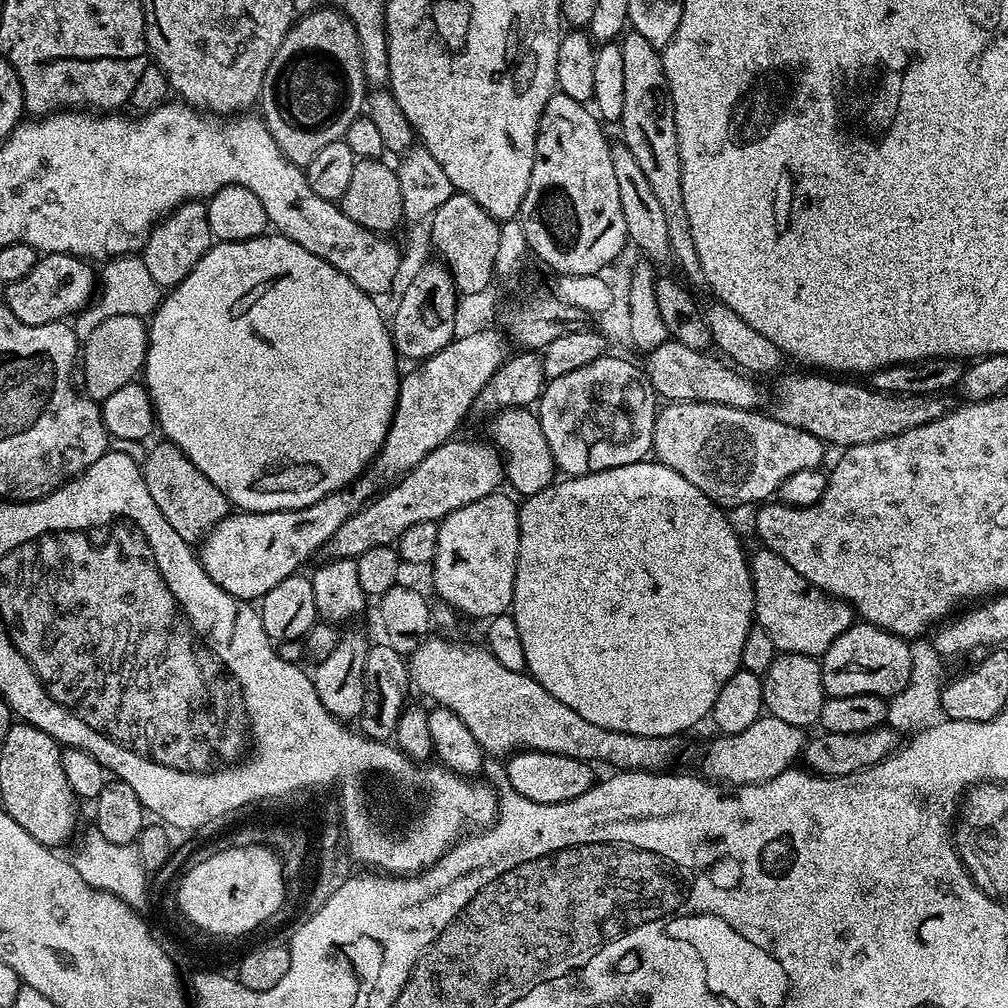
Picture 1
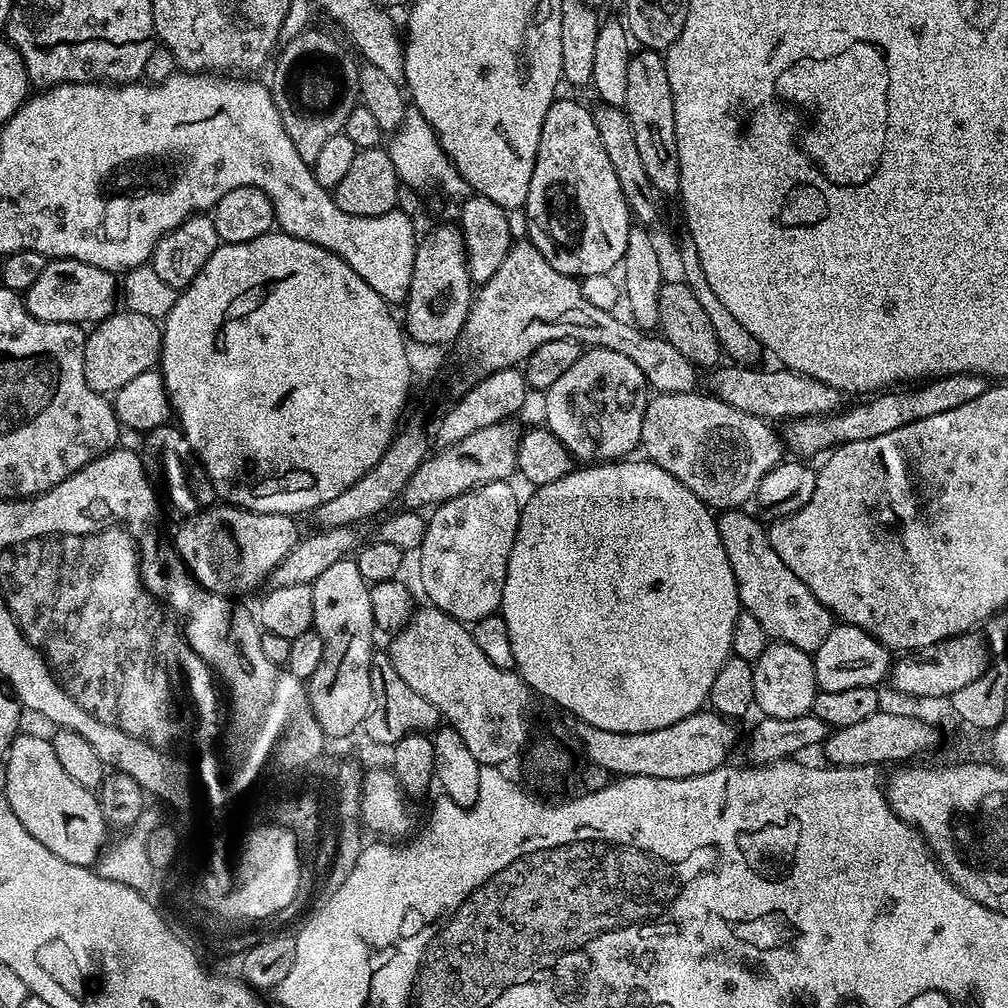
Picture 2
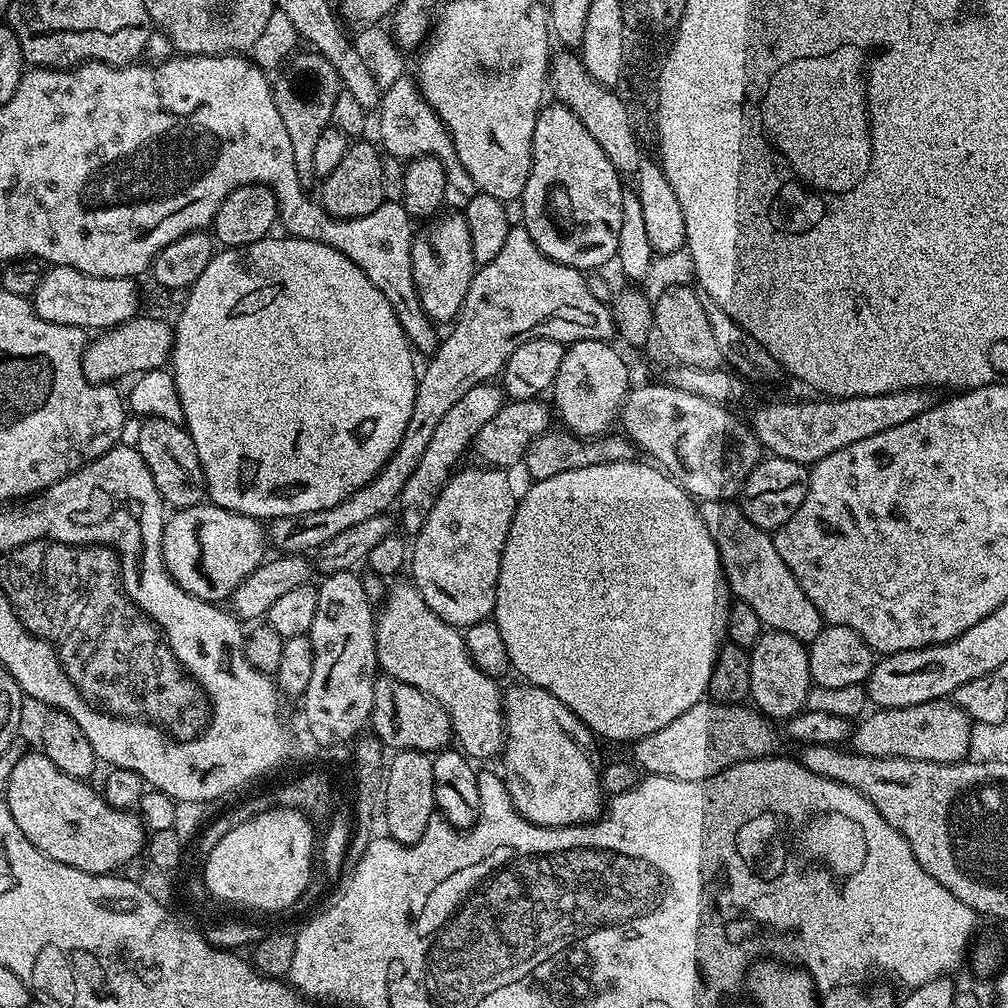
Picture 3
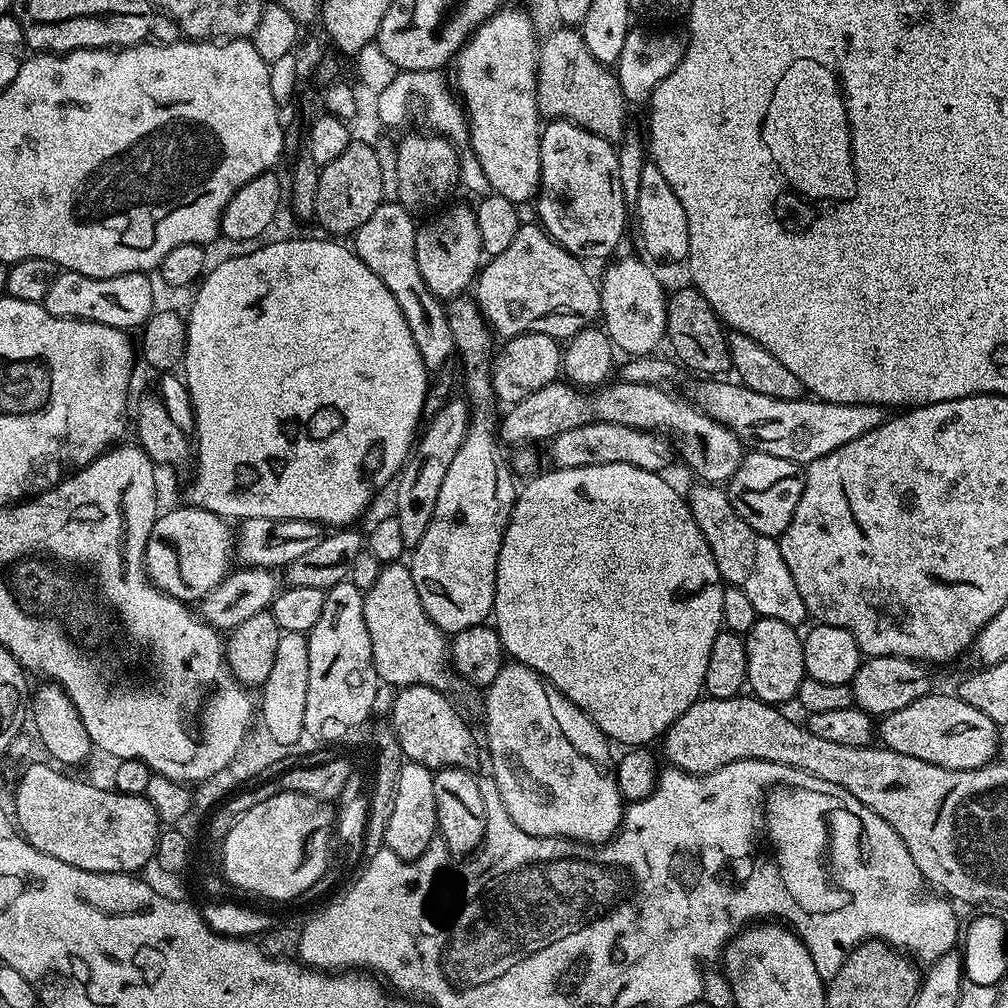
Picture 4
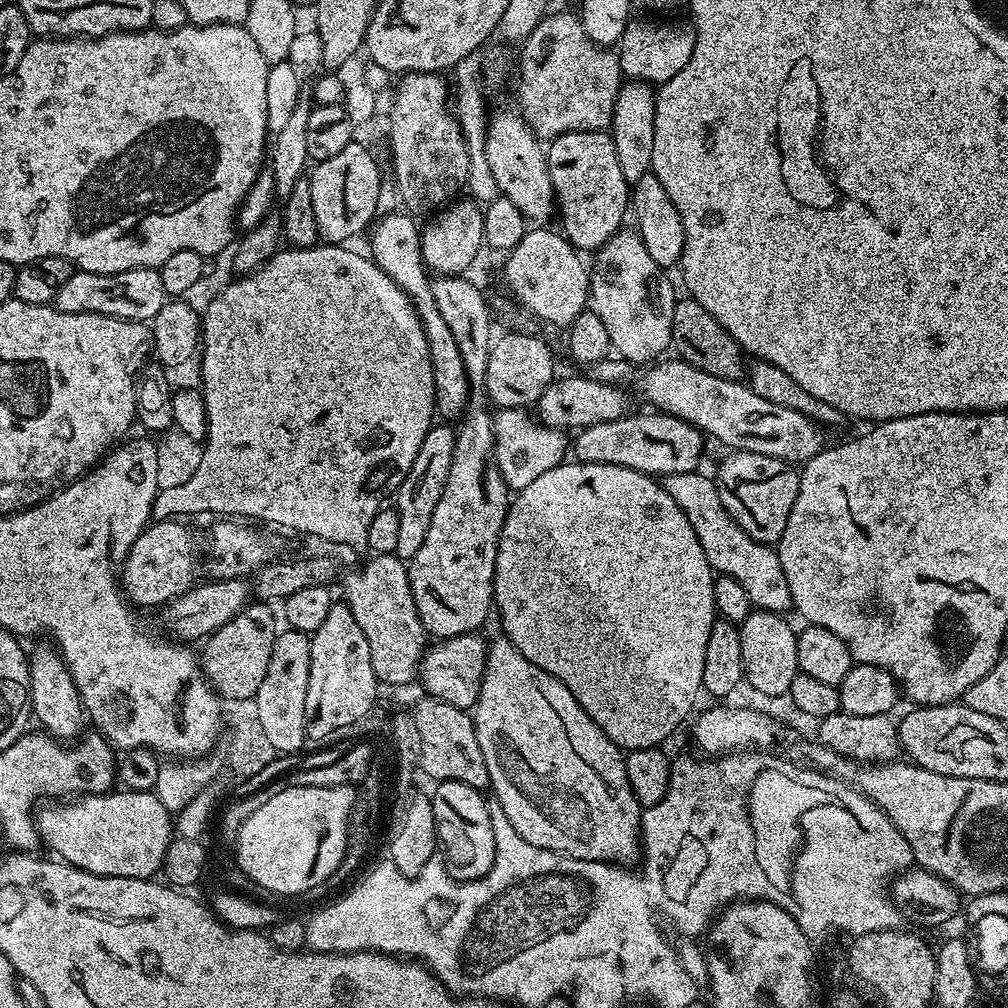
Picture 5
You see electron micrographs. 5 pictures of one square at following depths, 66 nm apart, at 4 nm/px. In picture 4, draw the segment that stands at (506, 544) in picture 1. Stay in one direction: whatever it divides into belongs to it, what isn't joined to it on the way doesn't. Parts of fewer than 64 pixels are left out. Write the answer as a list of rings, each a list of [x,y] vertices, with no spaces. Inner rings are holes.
[[[471,295],[449,299],[446,311],[456,343],[455,355],[458,360],[460,356],[464,366],[463,395],[470,409],[468,429],[450,470],[446,470],[434,518],[422,534],[422,542],[411,549],[410,567],[430,622],[445,634],[455,634],[483,624],[493,615],[496,559],[508,519],[518,504],[518,487],[512,481],[514,472],[506,456],[504,460],[505,449],[498,439],[498,401],[492,385],[494,334]]]

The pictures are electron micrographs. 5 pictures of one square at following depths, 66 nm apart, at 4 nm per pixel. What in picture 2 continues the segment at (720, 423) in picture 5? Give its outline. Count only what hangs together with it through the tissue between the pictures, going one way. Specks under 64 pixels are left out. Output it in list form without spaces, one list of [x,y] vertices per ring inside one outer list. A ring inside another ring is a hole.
[[[963,372],[958,375],[935,377],[933,380],[913,387],[916,388],[914,390],[888,390],[883,394],[876,394],[865,399],[868,400],[865,404],[856,404],[848,409],[845,407],[843,410],[830,412],[828,415],[789,419],[783,425],[785,428],[782,428],[784,447],[797,457],[808,458],[804,456],[816,456],[824,451],[827,453],[846,442],[858,442],[862,438],[878,438],[878,434],[890,434],[890,430],[909,425],[910,422],[920,421],[933,414],[965,405],[966,402],[978,398],[987,387],[988,382],[985,377],[973,372]]]

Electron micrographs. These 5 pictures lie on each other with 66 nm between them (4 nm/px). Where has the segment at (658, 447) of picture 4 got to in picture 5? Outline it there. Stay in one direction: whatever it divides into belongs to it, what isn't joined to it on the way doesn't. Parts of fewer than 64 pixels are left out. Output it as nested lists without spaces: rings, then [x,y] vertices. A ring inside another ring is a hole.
[[[644,410],[648,412],[640,412],[629,414],[627,416],[619,416],[617,420],[610,422],[597,422],[585,428],[579,429],[575,433],[574,439],[570,444],[570,452],[577,461],[585,464],[617,464],[623,468],[630,470],[638,470],[645,472],[647,476],[653,478],[663,478],[673,476],[674,474],[682,474],[683,472],[694,472],[701,467],[700,455],[704,452],[704,443],[706,437],[699,428],[695,428],[689,420],[683,420],[677,416],[669,416],[667,412],[659,410]]]

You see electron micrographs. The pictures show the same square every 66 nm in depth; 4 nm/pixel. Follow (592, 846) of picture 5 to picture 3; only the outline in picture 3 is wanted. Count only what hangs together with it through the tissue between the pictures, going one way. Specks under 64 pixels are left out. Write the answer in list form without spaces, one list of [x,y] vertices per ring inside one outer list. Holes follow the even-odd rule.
[[[527,682],[517,683],[518,686],[512,687],[503,693],[504,697],[504,719],[505,727],[509,732],[505,743],[505,751],[502,758],[504,760],[504,772],[502,771],[502,779],[505,786],[508,788],[514,806],[519,810],[520,815],[525,816],[531,824],[537,824],[538,826],[550,826],[551,828],[565,828],[571,824],[590,824],[593,820],[600,819],[602,815],[602,804],[600,808],[600,799],[606,796],[606,793],[602,787],[602,768],[600,761],[598,762],[598,740],[595,733],[592,733],[588,727],[562,702],[558,701],[554,695],[549,691],[542,690],[541,687],[534,687]]]

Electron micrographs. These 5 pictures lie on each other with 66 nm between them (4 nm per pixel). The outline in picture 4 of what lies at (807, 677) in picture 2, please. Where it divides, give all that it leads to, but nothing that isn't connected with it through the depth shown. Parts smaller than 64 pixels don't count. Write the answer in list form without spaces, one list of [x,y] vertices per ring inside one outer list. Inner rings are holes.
[[[759,617],[744,636],[746,646],[746,666],[748,667],[747,687],[756,699],[784,706],[795,697],[800,683],[806,679],[804,671],[804,642],[801,633],[778,618]]]

